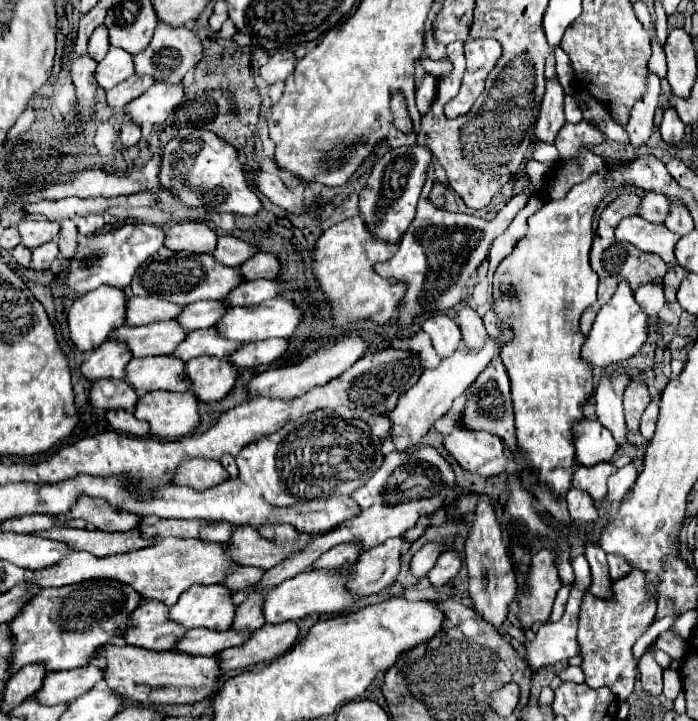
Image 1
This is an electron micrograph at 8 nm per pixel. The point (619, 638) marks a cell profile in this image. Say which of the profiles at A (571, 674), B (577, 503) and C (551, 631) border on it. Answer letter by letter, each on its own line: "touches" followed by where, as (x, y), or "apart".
A: touches (583, 673)
B: apart
C: touches (577, 623)

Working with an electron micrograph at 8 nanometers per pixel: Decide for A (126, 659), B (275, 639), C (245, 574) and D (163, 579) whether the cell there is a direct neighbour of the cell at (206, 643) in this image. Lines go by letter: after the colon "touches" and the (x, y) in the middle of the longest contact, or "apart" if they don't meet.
A: touches (193, 655)
B: touches (234, 646)
C: apart
D: apart

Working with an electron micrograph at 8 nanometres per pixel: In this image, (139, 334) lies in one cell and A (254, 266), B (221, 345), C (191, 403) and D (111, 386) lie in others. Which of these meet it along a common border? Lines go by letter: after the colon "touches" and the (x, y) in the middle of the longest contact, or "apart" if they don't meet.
A: apart
B: touches (178, 343)
C: apart
D: apart

